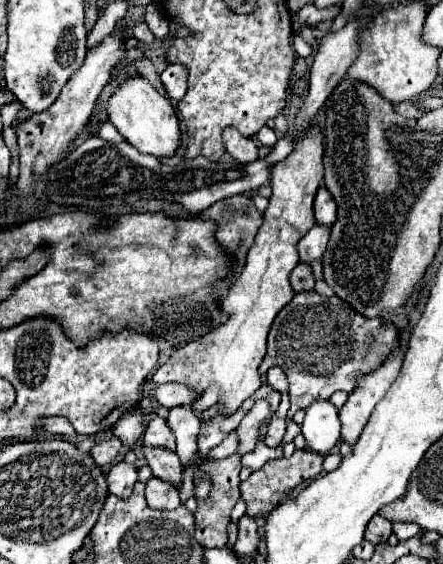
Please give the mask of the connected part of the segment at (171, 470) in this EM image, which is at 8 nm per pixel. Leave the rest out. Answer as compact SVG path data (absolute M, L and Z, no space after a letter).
M141 446L141 450L145 454L149 468L153 470L153 476L167 480L167 482L173 482L179 488L179 482L183 478L183 466L181 466L177 454L171 450L165 450L161 446L157 446L157 448Z

